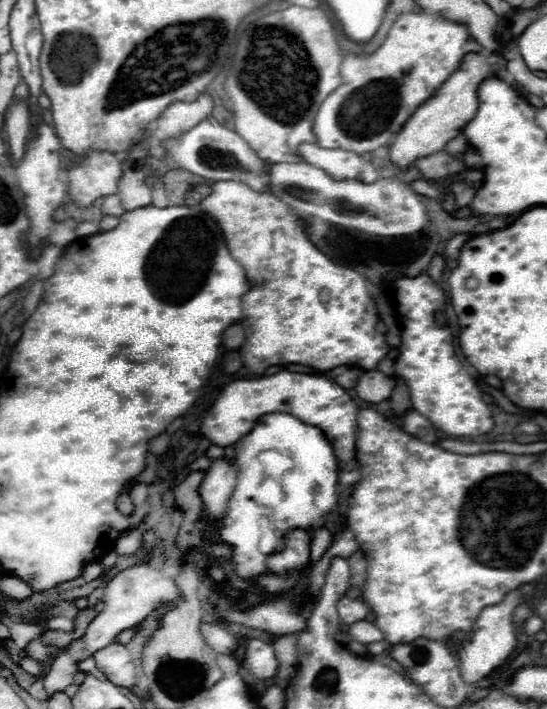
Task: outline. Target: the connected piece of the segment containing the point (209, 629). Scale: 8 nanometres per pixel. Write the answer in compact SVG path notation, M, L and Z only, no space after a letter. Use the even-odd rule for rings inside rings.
M203 623L203 631L205 631L205 639L207 643L217 651L217 653L233 653L239 647L239 641L225 631L219 625L213 623Z

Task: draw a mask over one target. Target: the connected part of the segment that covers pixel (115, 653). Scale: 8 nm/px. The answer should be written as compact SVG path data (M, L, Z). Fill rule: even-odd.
M109 643L105 649L99 649L95 655L95 665L105 673L105 677L119 687L133 687L137 683L135 663L131 653L123 643Z

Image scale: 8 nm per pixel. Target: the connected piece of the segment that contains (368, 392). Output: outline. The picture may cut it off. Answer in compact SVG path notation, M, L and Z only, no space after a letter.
M373 369L373 371L365 371L361 375L355 391L367 403L381 403L381 401L389 399L395 383L397 383L397 377L389 377L381 371Z

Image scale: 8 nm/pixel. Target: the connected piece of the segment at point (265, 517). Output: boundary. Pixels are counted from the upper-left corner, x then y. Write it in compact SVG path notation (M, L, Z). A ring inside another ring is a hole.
M269 413L257 421L253 433L235 445L235 463L239 467L237 487L217 535L233 545L231 563L235 563L239 577L253 579L265 573L265 555L283 547L285 531L295 527L315 529L317 519L335 507L337 459L319 427L307 425L289 413Z

